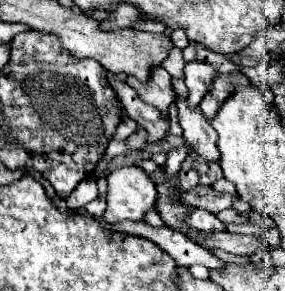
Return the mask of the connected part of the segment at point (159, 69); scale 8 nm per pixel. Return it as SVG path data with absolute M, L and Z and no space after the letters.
M155 66L151 70L151 76L147 82L139 82L139 80L135 80L135 76L129 76L127 84L137 90L137 94L141 96L143 102L159 108L163 114L167 112L167 108L175 96L175 92L171 88L171 76L167 70L163 70L163 66Z

